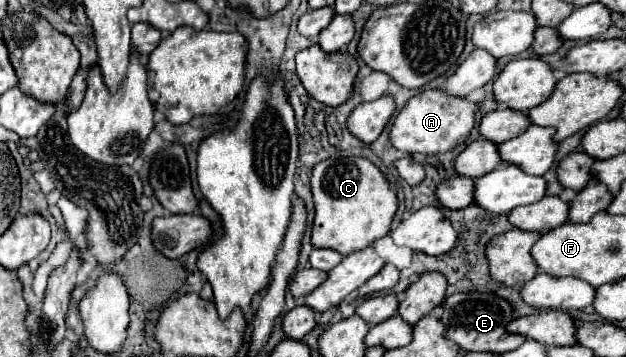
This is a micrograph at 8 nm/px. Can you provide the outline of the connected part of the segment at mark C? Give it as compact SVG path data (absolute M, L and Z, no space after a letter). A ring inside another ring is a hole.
M340 156L320 162L312 172L314 196L314 248L332 248L342 256L370 246L374 240L388 236L392 220L398 212L398 196L390 188L384 174L366 158Z

